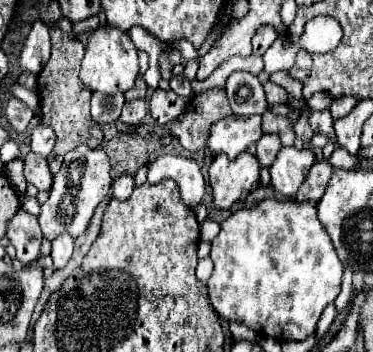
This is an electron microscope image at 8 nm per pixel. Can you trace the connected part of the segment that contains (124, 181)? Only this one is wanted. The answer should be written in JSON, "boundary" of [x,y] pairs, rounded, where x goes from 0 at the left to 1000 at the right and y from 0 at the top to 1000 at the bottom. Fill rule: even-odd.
{"boundary":[[[322,497],[300,520],[300,560],[338,571],[354,554],[354,537],[359,537],[359,503],[354,497]]]}

